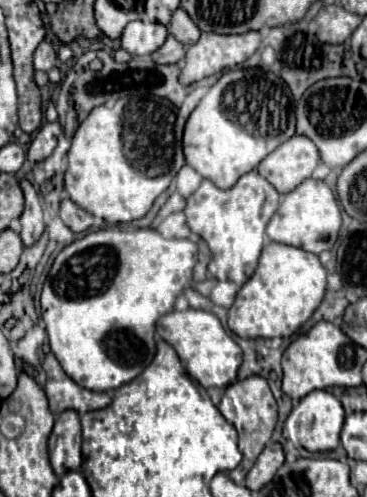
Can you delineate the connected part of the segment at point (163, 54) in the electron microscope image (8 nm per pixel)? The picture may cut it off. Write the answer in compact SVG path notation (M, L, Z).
M167 36L165 44L151 54L153 62L157 64L177 64L185 58L185 46L177 42L173 36Z

